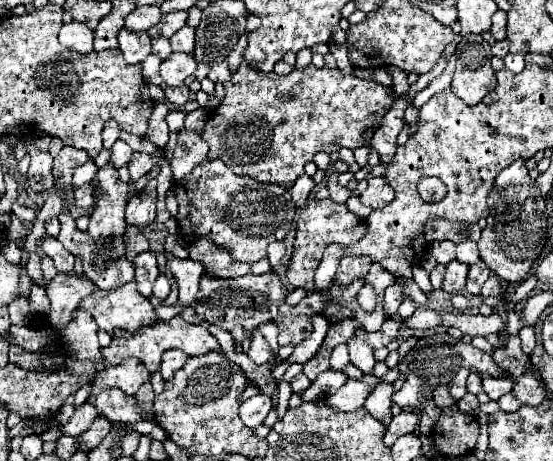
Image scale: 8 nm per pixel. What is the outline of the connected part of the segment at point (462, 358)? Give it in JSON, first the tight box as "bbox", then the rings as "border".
{"bbox":[393,332,505,434],"border":[[[435,332],[429,338],[423,338],[419,342],[419,346],[415,346],[407,354],[407,358],[399,364],[399,372],[405,376],[405,384],[401,390],[397,390],[393,394],[393,402],[399,404],[401,408],[413,408],[419,412],[419,416],[421,416],[419,432],[421,434],[431,434],[431,430],[435,428],[435,424],[441,416],[441,408],[437,408],[433,404],[431,392],[439,384],[449,384],[449,380],[455,376],[455,372],[461,368],[461,364],[465,368],[477,368],[477,372],[487,372],[491,376],[505,376],[505,370],[501,370],[499,364],[493,360],[493,354],[485,354],[483,350],[475,348],[467,340],[451,338],[447,332]]]}

